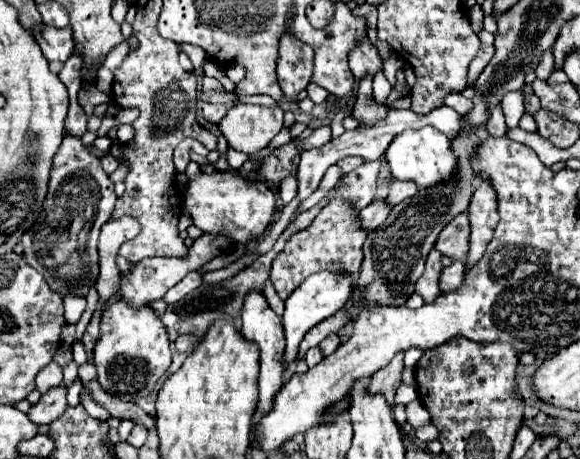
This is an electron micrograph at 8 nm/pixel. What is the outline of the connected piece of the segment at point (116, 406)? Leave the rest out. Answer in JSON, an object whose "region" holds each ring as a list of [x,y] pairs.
{"region":[[[89,381],[89,383],[83,383],[85,387],[89,387],[93,399],[103,405],[111,417],[117,417],[117,419],[129,419],[133,423],[139,423],[143,425],[145,429],[155,429],[155,421],[151,415],[147,415],[139,405],[135,405],[133,401],[131,403],[125,403],[121,399],[113,399],[113,395],[109,395],[107,391],[101,391],[101,385],[97,381]]]}

